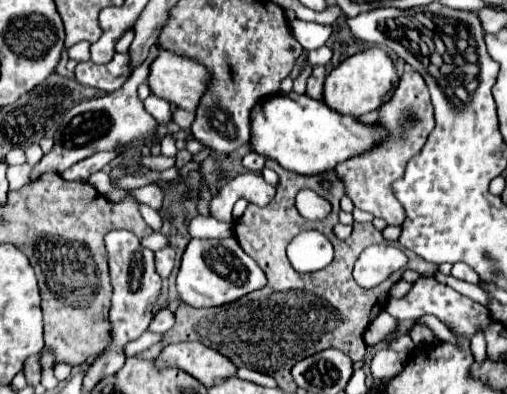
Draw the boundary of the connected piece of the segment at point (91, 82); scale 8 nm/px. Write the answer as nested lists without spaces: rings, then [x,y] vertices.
[[[115,53],[105,65],[85,61],[77,65],[77,81],[85,87],[101,91],[117,91],[129,79],[129,57],[127,53]]]

